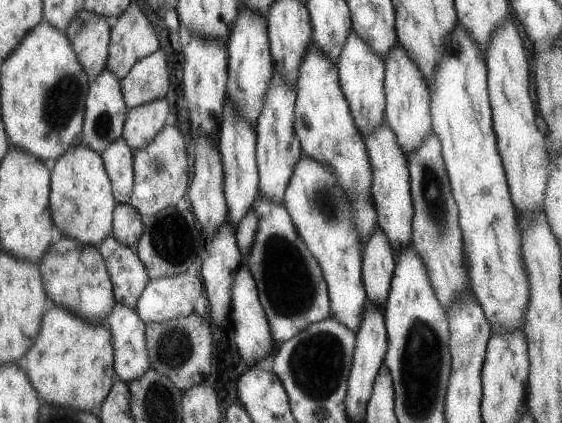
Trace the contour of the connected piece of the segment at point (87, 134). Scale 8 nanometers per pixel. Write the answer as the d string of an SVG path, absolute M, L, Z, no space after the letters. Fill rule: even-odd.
M104 68L88 83L83 124L77 142L99 154L101 154L111 142L121 136L128 109L123 102L119 81L120 79L114 77L112 72Z

